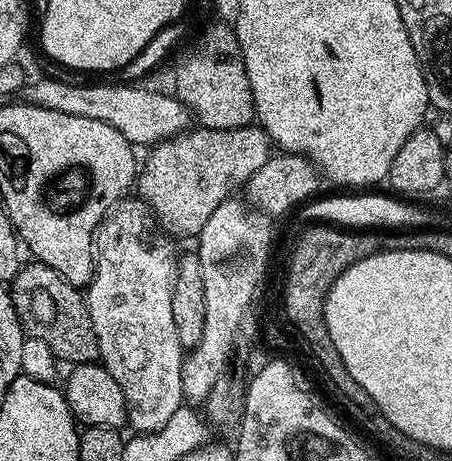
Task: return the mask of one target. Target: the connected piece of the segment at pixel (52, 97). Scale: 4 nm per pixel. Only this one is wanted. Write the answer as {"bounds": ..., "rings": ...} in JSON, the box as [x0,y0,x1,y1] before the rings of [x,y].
{"bounds":[24,79,192,147],"rings":[[[42,79],[36,83],[31,82],[24,91],[24,97],[29,104],[42,105],[45,109],[60,110],[65,114],[108,122],[136,147],[150,147],[182,134],[191,126],[190,120],[192,121],[190,110],[177,96],[128,85],[76,85],[56,79]]]}

